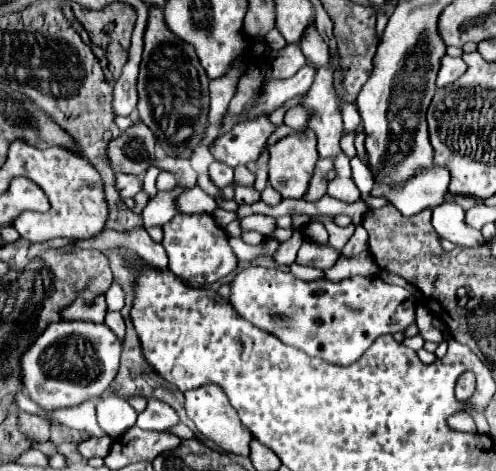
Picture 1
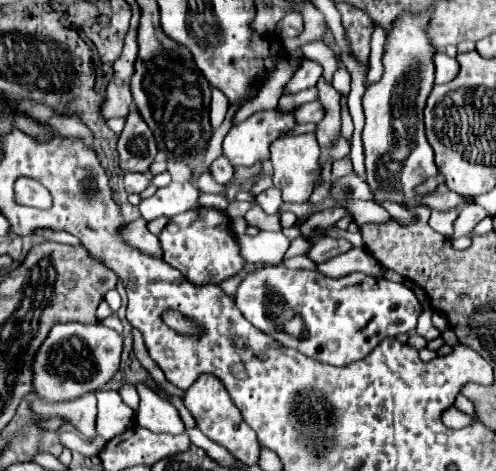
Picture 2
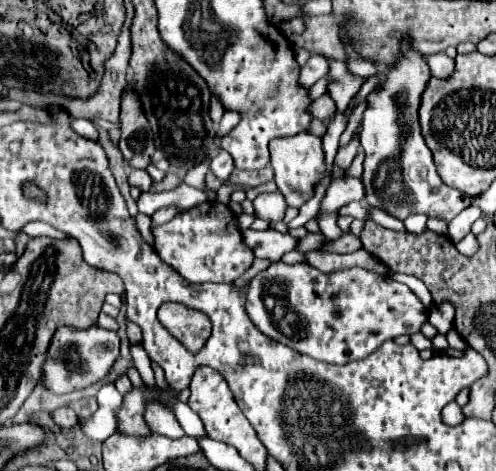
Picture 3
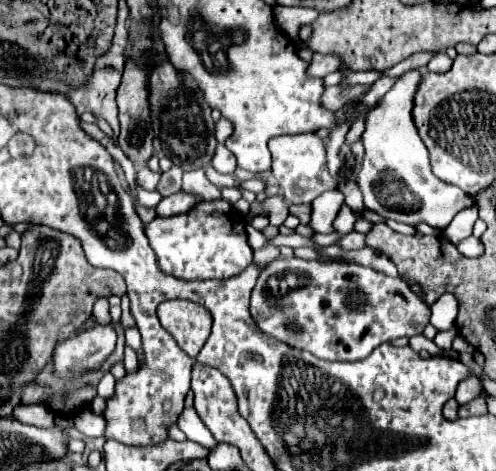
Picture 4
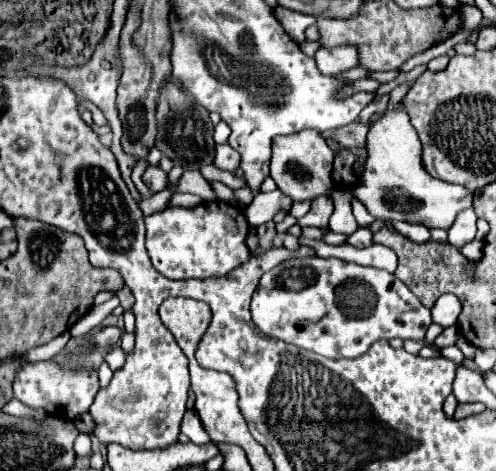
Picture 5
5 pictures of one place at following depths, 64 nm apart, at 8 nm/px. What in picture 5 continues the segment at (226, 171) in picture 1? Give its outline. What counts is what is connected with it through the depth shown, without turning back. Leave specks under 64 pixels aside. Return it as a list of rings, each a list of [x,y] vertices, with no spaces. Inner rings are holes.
[[[216,144],[214,164],[216,164],[220,170],[234,172],[234,170],[240,166],[240,154],[236,154],[236,152],[230,148],[230,144]]]

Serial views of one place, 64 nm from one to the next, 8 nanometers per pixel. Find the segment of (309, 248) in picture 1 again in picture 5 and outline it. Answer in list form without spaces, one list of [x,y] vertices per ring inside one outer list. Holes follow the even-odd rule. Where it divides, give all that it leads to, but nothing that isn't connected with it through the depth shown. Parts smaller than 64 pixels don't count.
[[[358,228],[358,230],[348,238],[348,244],[356,246],[356,248],[368,248],[368,246],[374,244],[372,238],[374,238],[372,230],[368,230],[368,228]]]

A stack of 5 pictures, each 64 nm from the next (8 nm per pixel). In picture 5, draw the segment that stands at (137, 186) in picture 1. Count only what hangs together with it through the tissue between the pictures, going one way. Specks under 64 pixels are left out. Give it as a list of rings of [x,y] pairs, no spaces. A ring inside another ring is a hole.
[[[148,166],[142,178],[152,192],[160,192],[168,186],[168,172],[164,172],[160,166]]]

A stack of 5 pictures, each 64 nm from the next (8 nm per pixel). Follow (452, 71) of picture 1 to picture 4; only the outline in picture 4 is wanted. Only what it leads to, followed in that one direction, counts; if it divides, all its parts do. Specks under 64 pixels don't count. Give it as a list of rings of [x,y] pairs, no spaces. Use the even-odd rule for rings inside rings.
[[[440,52],[440,54],[436,54],[430,62],[434,62],[436,60],[436,68],[432,68],[430,72],[448,72],[450,70],[450,66],[452,66],[452,60],[448,58],[448,54],[444,54],[444,52]]]

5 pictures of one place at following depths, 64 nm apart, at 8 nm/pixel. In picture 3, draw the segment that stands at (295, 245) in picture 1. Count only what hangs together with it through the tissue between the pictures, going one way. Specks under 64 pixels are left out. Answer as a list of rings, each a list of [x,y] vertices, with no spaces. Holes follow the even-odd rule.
[[[314,232],[314,234],[308,234],[306,238],[302,238],[298,242],[298,248],[296,250],[308,252],[308,250],[320,249],[326,241],[327,239],[322,234]]]

